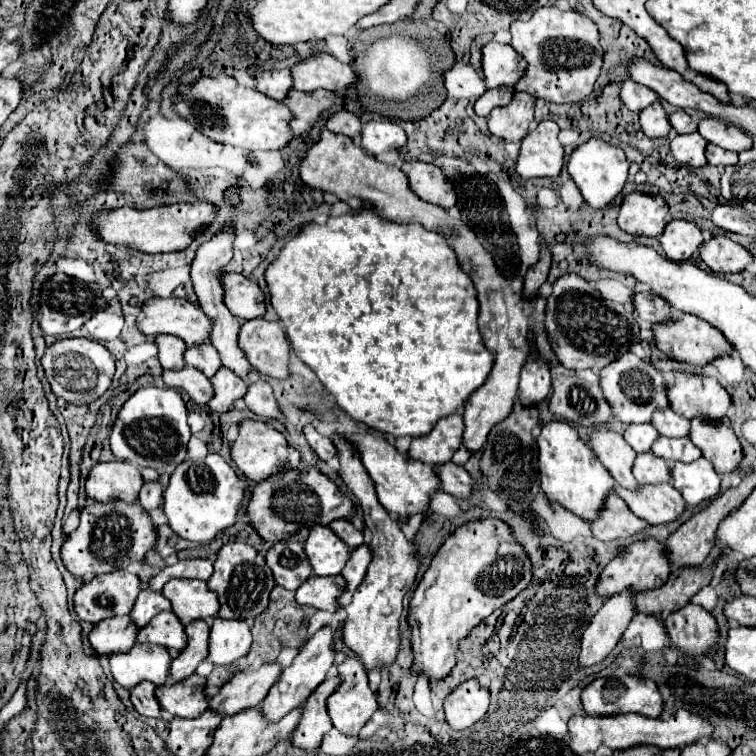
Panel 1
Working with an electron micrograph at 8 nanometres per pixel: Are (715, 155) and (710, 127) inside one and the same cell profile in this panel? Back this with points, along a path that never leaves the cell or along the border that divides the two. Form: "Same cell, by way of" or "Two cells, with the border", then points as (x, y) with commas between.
Two cells, with the border (709, 144), (714, 144), (718, 147), (722, 147), (722, 149), (725, 149), (726, 151), (733, 151), (734, 153), (739, 154)

